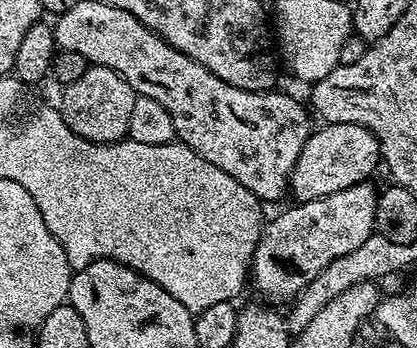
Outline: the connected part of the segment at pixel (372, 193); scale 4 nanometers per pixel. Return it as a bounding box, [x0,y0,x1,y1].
[251,181,378,303]

